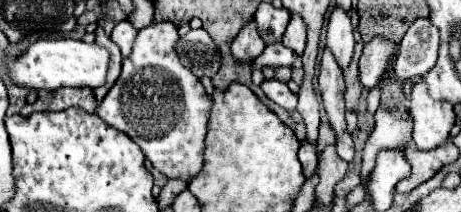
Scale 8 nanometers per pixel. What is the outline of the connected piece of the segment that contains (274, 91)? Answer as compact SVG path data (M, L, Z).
M271 79L271 81L263 81L263 83L261 83L261 89L263 89L263 93L265 93L271 101L275 101L277 105L281 105L283 109L293 111L293 109L297 107L297 95L291 93L285 83L281 83L281 81L277 81L277 79Z

